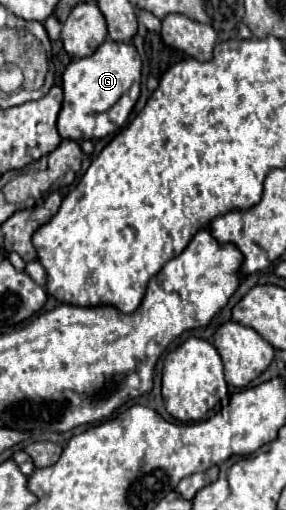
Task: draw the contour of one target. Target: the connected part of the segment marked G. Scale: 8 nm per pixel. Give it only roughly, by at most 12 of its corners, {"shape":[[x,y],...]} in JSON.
{"shape":[[105,40],[63,72],[61,138],[105,138],[141,92],[133,44]]}

